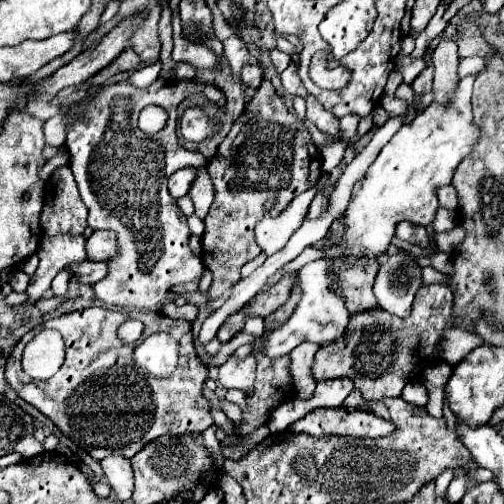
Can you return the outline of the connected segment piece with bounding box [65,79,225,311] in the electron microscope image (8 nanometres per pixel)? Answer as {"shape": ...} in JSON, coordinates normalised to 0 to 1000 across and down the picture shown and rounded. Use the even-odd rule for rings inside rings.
{"shape":[[[312,157],[292,177],[268,177],[252,161],[236,161],[236,165],[212,169],[200,181],[192,181],[169,232],[161,232],[157,240],[149,240],[137,252],[129,292],[137,300],[137,331],[149,347],[161,395],[169,403],[169,411],[177,415],[177,450],[185,458],[196,458],[196,454],[228,458],[232,478],[236,478],[236,506],[212,522],[216,526],[212,554],[185,565],[188,589],[204,605],[236,609],[244,617],[296,617],[312,601],[319,601],[323,585],[339,569],[375,562],[375,558],[391,558],[407,538],[399,506],[383,502],[379,490],[371,486],[375,466],[379,466],[375,450],[371,450],[371,431],[363,427],[363,419],[351,411],[351,399],[331,379],[331,355],[343,339],[379,331],[379,327],[391,327],[391,331],[411,327],[411,315],[399,304],[363,296],[351,284],[351,268],[347,268],[351,208],[379,185],[403,185],[411,192],[411,200],[423,200],[435,212],[446,208],[446,196],[442,192],[435,196],[431,188],[423,188],[415,169],[399,173],[399,169],[375,165],[367,157]],[[292,208],[315,208],[335,224],[335,240],[331,240],[327,256],[315,260],[312,268],[288,268],[272,252],[276,220]]]}

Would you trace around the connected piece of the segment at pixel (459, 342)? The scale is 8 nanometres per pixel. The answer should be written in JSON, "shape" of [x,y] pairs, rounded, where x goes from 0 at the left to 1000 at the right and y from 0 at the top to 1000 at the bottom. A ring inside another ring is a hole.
{"shape":[[[895,649],[879,661],[879,673],[875,673],[875,712],[903,724],[935,696],[935,688],[954,681],[962,677],[950,665],[931,661],[927,653],[915,653],[915,649]]]}

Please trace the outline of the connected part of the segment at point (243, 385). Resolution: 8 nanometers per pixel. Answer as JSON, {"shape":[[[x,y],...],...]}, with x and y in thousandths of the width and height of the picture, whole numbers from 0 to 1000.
{"shape":[[[466,700],[450,708],[450,716],[435,728],[435,760],[454,772],[478,772],[498,780],[506,756],[506,708],[490,704],[486,712],[470,712]]]}

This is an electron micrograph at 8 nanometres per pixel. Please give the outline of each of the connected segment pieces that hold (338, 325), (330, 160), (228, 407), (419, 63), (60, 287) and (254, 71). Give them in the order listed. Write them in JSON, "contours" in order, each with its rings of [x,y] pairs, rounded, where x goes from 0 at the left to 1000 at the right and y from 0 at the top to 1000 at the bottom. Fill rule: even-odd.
{"contours":[[[[629,514],[621,522],[609,522],[585,542],[585,562],[593,562],[601,577],[597,597],[581,617],[581,625],[569,633],[569,641],[562,641],[542,657],[526,657],[522,669],[506,677],[506,685],[514,685],[522,700],[530,700],[538,712],[550,712],[558,704],[573,704],[601,677],[649,685],[681,673],[692,641],[692,621],[681,589],[673,589],[657,573],[657,538],[661,538],[661,514]]],[[[706,268],[692,282],[669,280],[669,284],[653,288],[653,292],[645,292],[645,296],[637,300],[637,335],[641,335],[645,343],[653,343],[653,339],[677,319],[677,312],[681,312],[681,304],[685,304],[685,288],[690,288],[690,284],[700,286],[708,282],[708,276],[712,276],[712,272]]],[[[440,792],[437,796],[437,804],[438,813],[450,823],[454,831],[458,831],[468,843],[478,841],[480,815],[470,804],[452,798],[448,792]]],[[[800,113],[800,117],[792,117],[792,133],[796,133],[796,145],[800,145],[800,161],[812,169],[847,133],[847,125],[839,117]]],[[[137,534],[117,538],[117,546],[109,546],[105,565],[101,565],[101,573],[109,577],[109,585],[129,585],[129,581],[133,581],[133,569],[137,569],[137,558],[141,558]]],[[[486,129],[478,137],[478,165],[486,173],[498,173],[498,177],[510,177],[518,169],[518,157],[522,157],[522,129]]]]}

